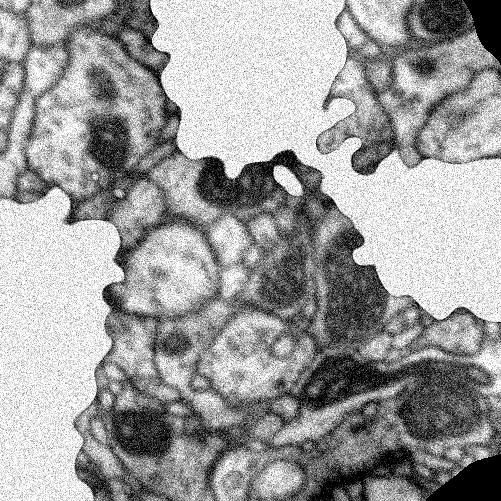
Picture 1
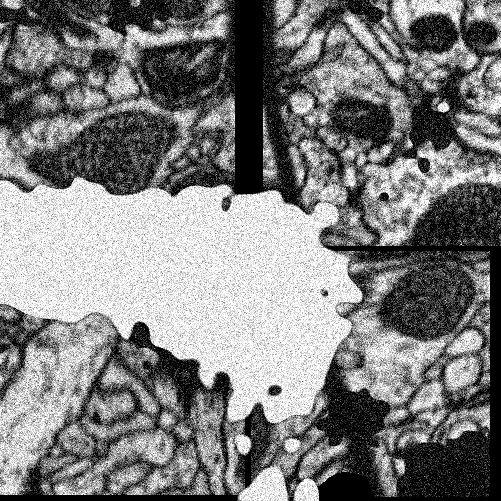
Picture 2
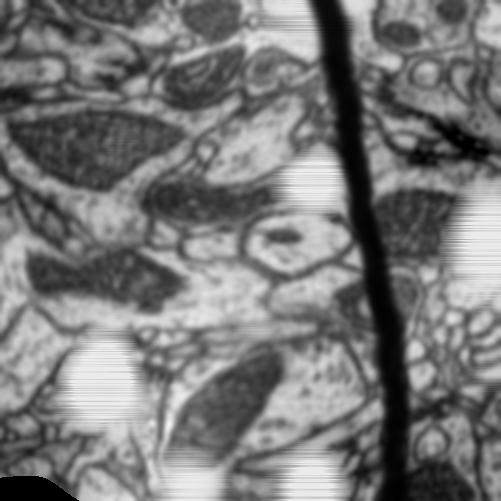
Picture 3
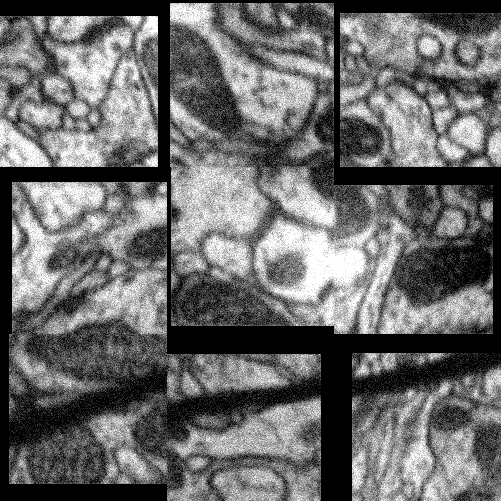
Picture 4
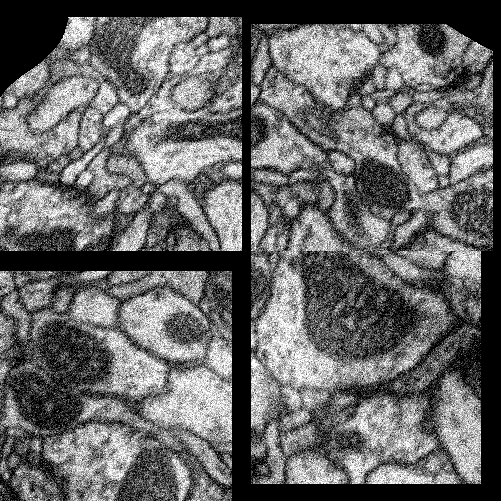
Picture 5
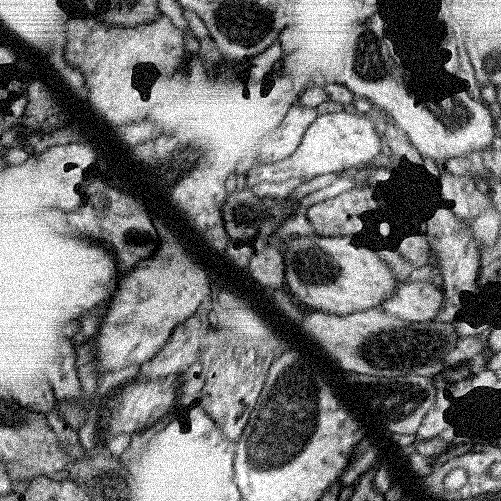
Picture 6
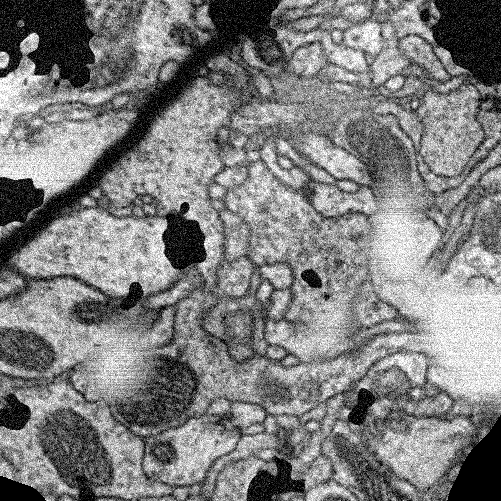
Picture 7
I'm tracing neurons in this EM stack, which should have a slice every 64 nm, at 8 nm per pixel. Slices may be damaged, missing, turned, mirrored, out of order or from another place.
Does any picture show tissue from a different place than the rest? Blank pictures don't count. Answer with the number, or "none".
7

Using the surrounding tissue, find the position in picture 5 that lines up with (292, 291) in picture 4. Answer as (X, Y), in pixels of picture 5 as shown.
(193, 314)

